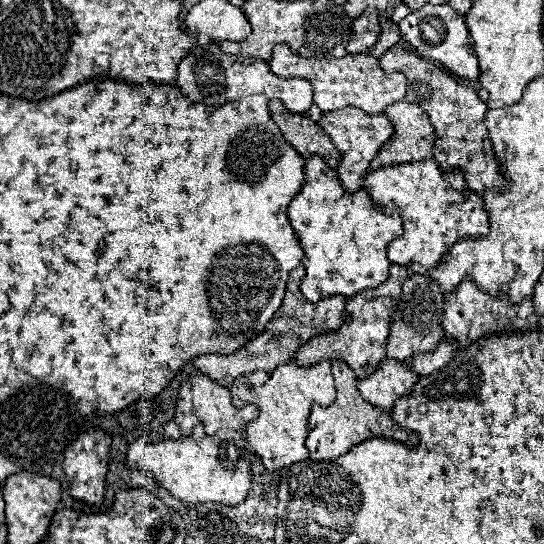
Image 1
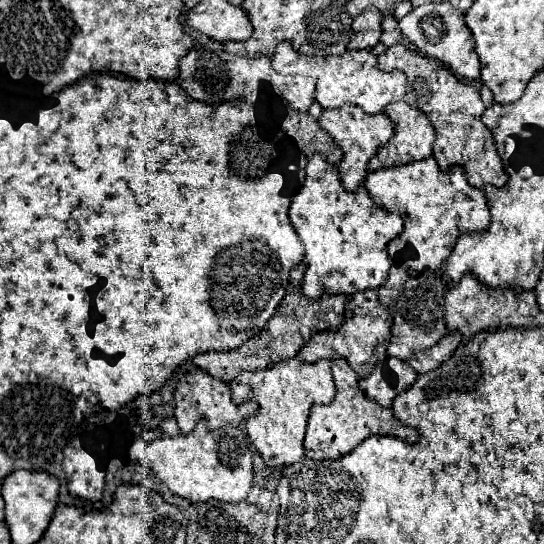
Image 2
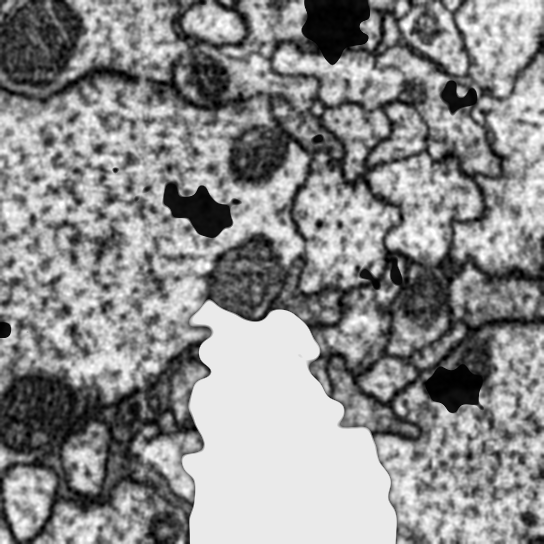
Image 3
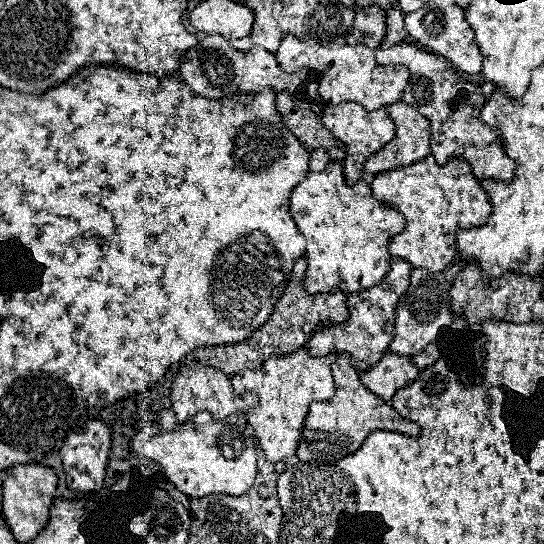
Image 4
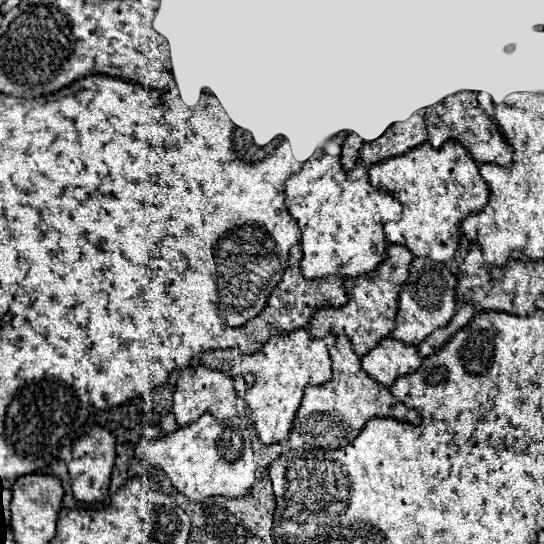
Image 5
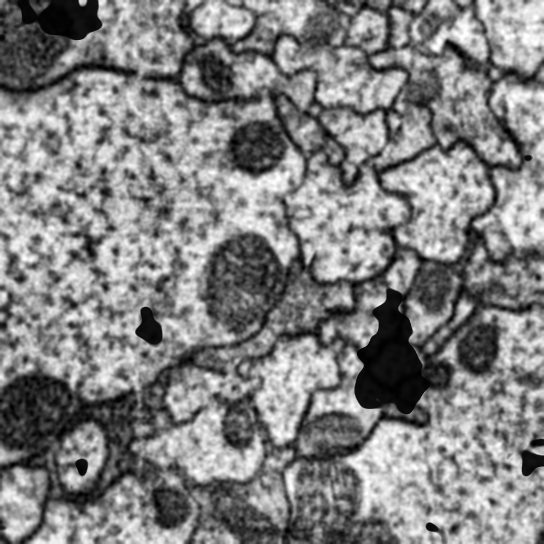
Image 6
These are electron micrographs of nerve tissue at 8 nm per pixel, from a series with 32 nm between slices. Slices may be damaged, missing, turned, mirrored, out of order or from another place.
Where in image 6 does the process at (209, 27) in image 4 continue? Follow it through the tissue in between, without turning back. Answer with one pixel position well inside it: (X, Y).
(215, 19)

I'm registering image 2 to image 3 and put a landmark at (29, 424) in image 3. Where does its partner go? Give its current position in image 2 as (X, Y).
(29, 427)

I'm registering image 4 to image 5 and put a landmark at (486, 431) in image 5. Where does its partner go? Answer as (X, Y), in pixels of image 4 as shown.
(484, 439)

